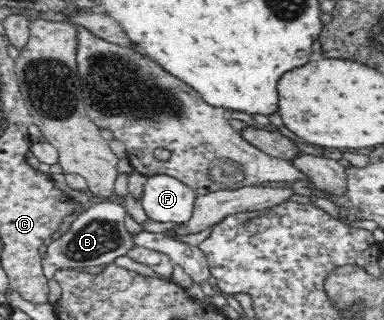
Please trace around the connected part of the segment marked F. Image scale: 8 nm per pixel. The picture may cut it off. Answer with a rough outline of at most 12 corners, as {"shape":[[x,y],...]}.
{"shape":[[148,176],[140,205],[149,219],[186,223],[194,190]]}

